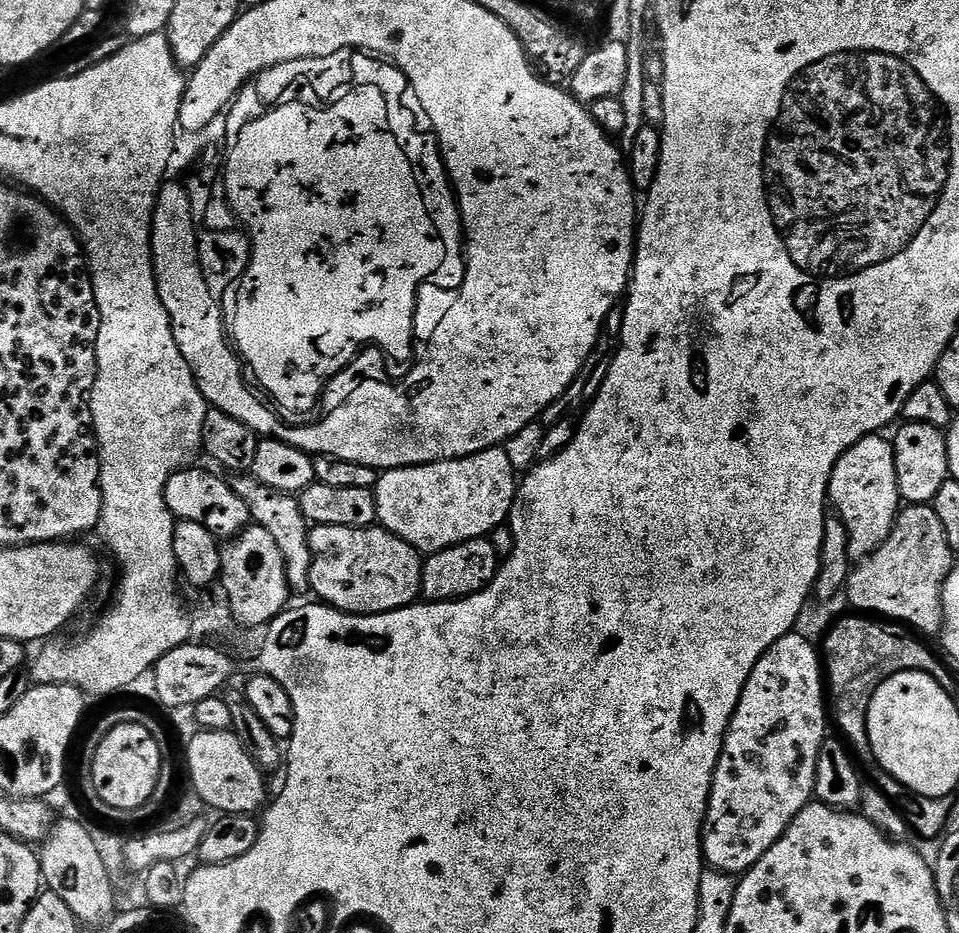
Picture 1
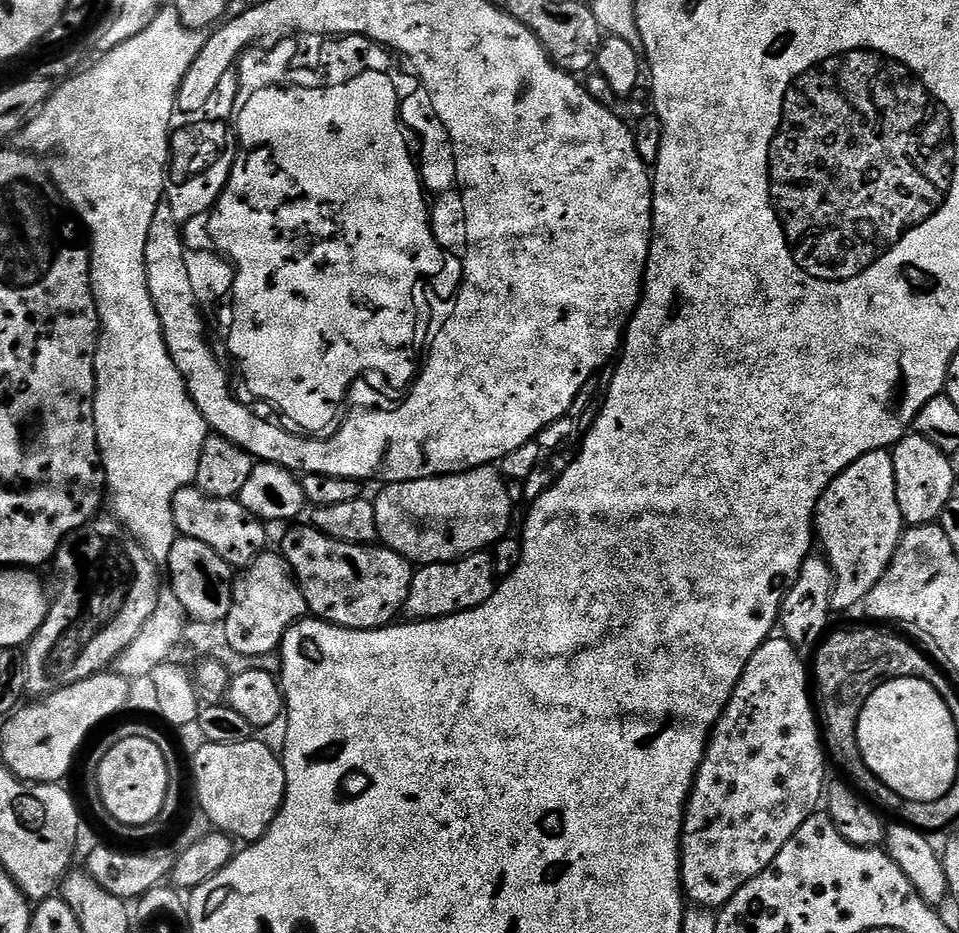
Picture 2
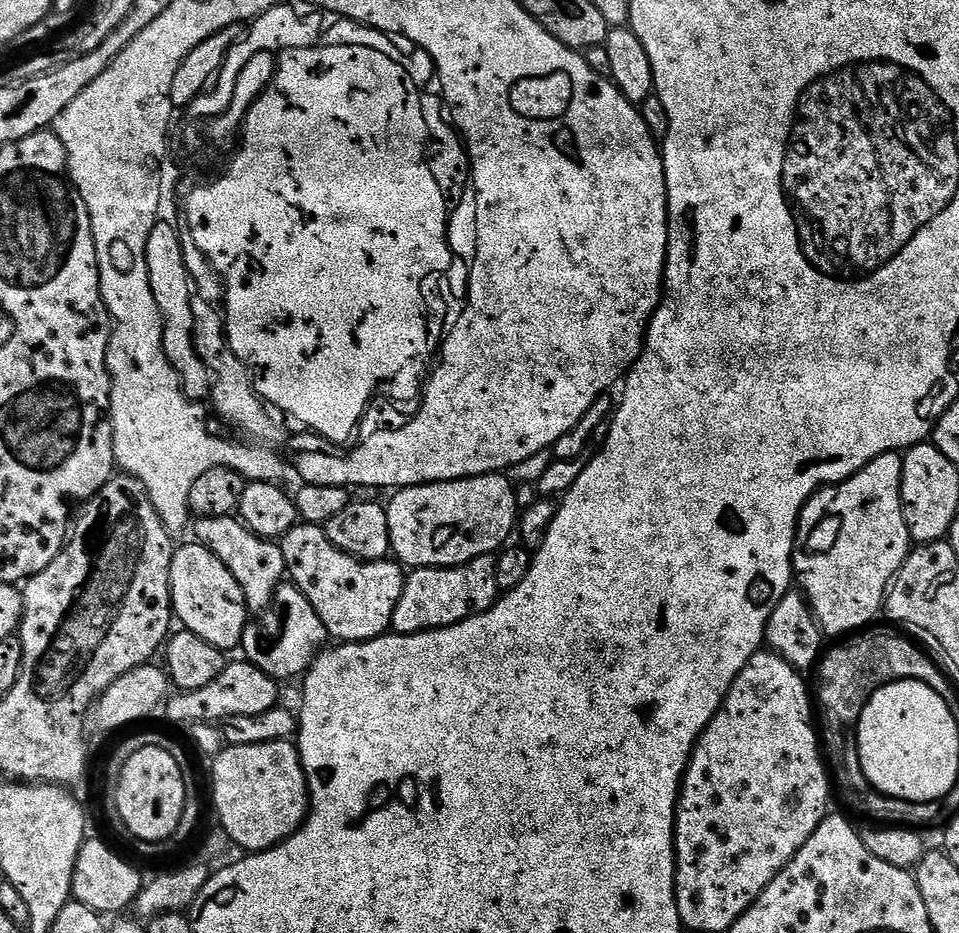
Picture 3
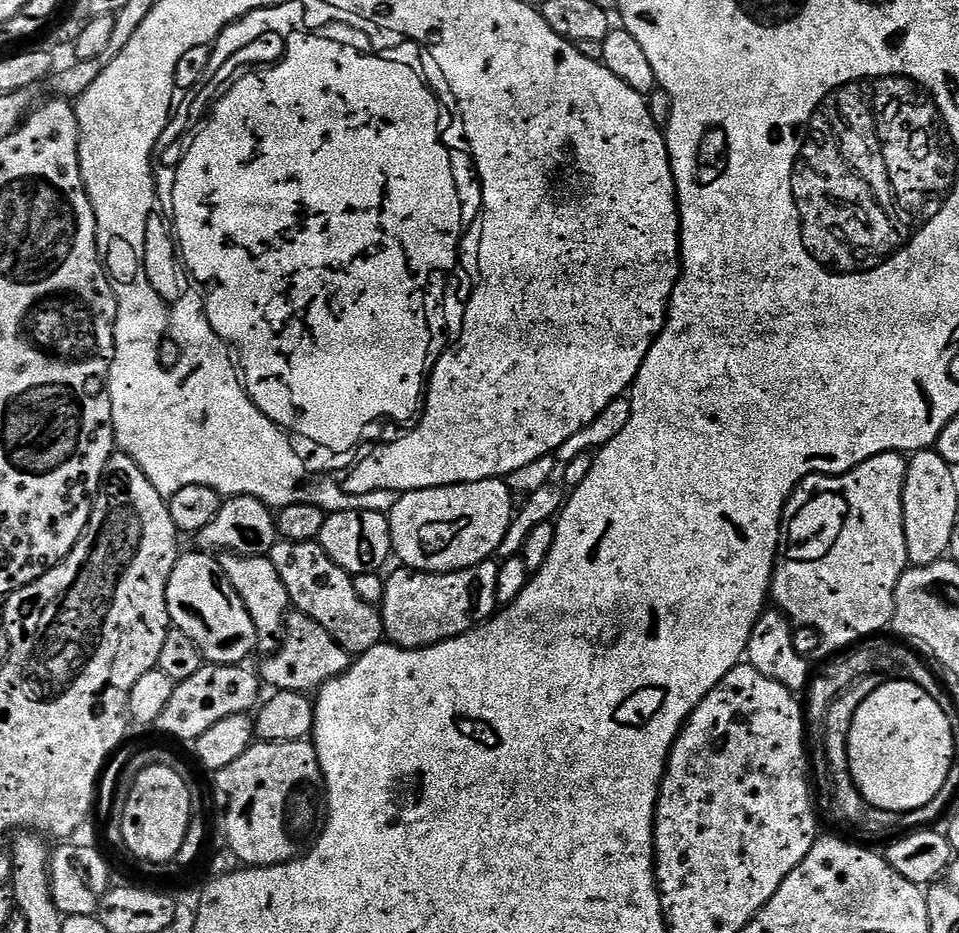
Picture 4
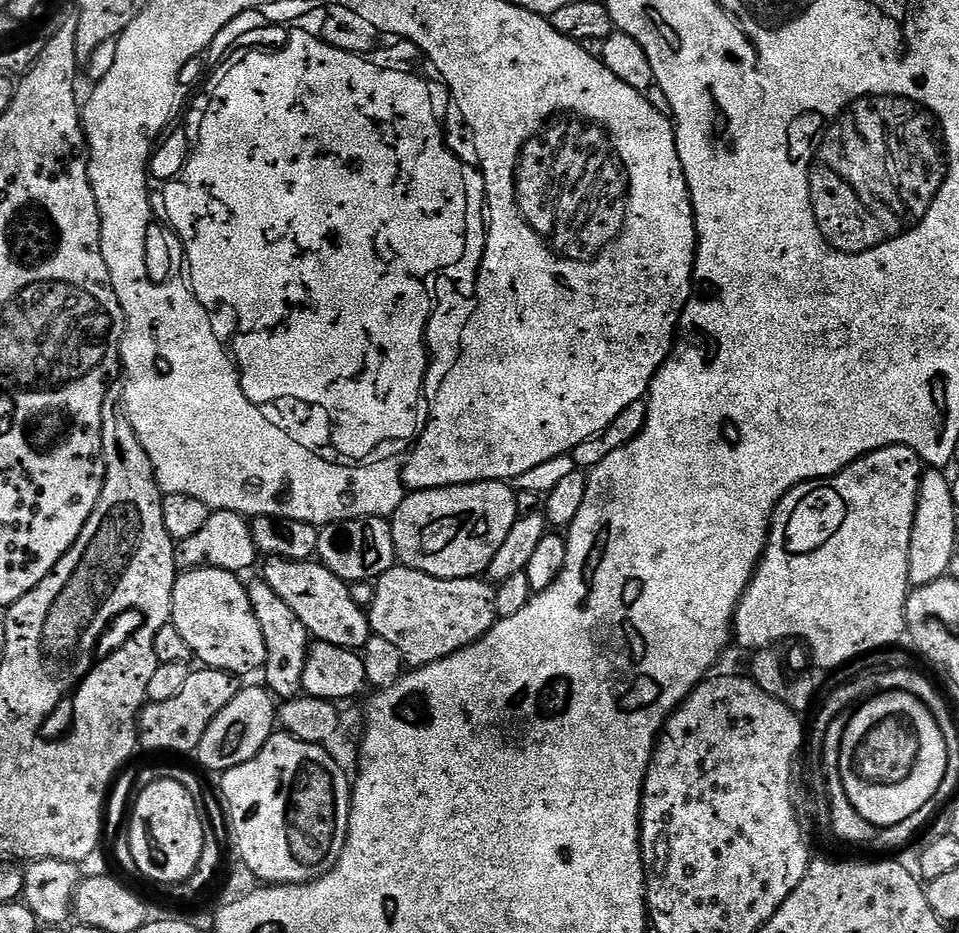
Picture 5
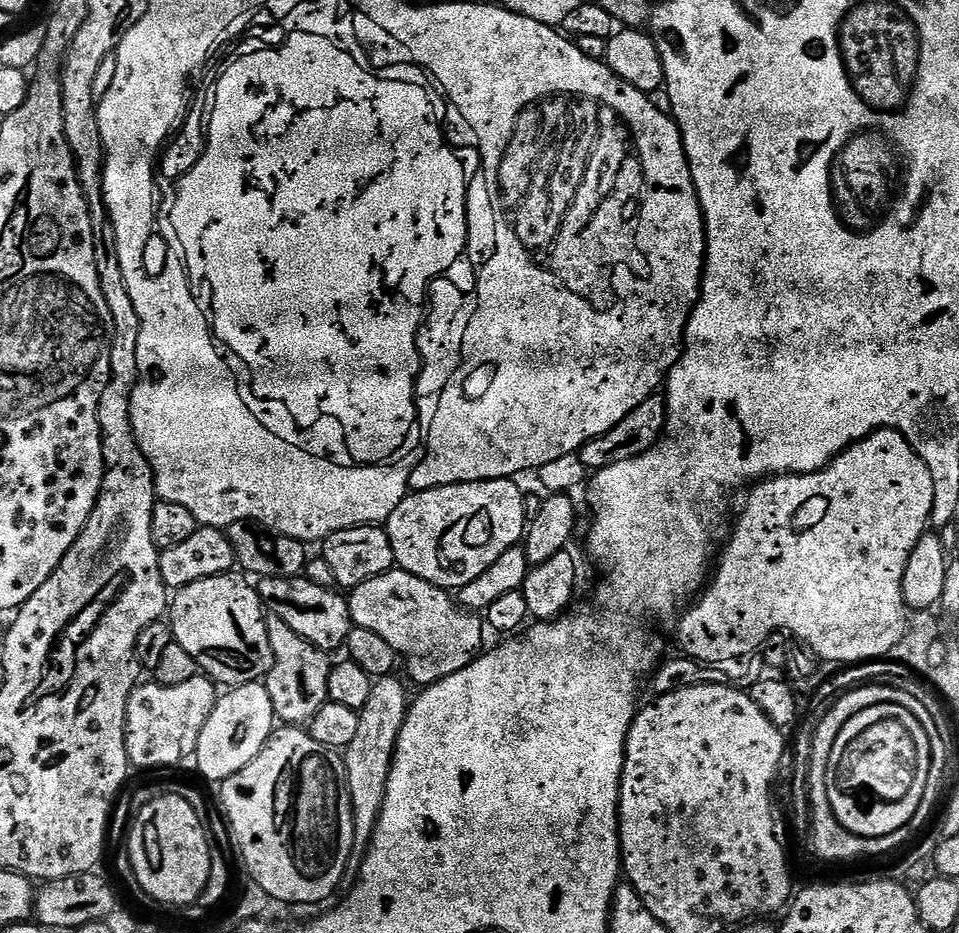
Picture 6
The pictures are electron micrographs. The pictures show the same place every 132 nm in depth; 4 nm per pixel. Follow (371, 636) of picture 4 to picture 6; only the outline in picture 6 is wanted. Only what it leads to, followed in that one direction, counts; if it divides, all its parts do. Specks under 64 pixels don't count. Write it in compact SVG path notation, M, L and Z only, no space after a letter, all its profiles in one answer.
M307 575L299 576L265 576L259 581L260 601L271 615L282 618L294 634L302 634L306 642L313 644L329 654L335 648L343 649L348 643L348 636L354 627L348 601L335 587L319 585L308 579Z

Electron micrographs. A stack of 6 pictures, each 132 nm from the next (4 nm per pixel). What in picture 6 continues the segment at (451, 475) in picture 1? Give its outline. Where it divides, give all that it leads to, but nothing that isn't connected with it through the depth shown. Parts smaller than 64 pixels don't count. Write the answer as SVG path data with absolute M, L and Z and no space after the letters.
M512 478L507 480L479 480L478 482L466 482L465 484L451 484L450 486L442 486L441 488L427 488L421 492L413 491L411 494L405 496L402 503L394 510L394 514L390 514L390 518L386 521L386 531L390 538L390 546L394 550L396 564L403 571L414 574L431 584L437 584L440 588L459 590L470 582L474 582L474 578L478 578L478 574L490 570L490 566L494 566L494 562L498 562L498 558L502 558L502 554L506 554L506 550L517 547L524 539L526 531L524 496L520 493L520 488L516 483L517 481Z

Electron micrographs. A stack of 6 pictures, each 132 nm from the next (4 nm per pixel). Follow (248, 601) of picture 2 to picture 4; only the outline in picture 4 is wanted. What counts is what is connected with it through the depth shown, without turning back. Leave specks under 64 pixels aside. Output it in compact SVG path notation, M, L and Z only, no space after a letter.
M289 611L284 622L282 645L267 657L262 668L262 680L269 689L281 692L311 693L323 684L338 678L351 666L353 657L331 636L321 624L314 622L305 612Z

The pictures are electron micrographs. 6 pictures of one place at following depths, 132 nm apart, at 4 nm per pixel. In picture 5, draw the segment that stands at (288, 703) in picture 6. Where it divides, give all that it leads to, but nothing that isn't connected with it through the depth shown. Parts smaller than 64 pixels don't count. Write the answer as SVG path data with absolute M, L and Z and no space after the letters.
M256 578L253 584L247 585L250 606L254 610L254 618L258 618L258 626L262 626L262 642L266 642L266 662L262 669L263 683L273 697L281 701L294 700L302 692L302 670L306 670L306 654L310 637L306 626L298 622L294 610L270 590L270 586L262 578Z

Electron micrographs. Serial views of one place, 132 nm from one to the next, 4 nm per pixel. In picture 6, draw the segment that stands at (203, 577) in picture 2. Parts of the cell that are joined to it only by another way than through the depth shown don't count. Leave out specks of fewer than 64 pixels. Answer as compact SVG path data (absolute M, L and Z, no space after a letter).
M225 574L190 582L170 600L172 639L194 658L197 669L220 686L263 681L274 662L270 650L268 616L260 593L243 580L243 575Z

